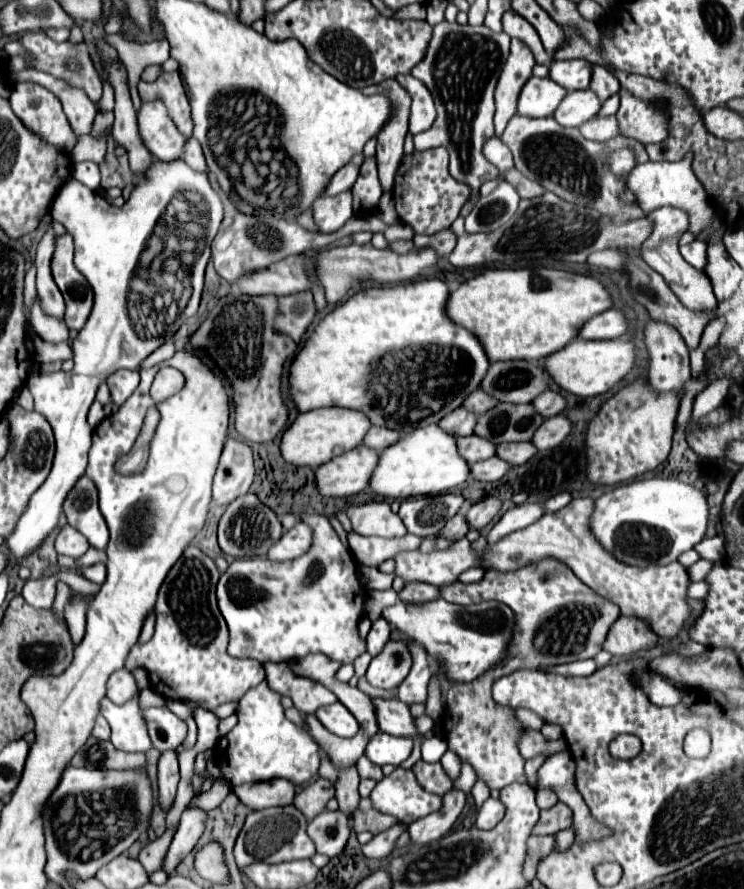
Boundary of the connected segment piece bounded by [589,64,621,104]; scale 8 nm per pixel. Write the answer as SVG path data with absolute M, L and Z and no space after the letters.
M593 64L589 90L593 90L597 94L597 98L601 100L601 104L603 104L609 96L617 94L621 90L621 86L619 86L619 80L613 78L613 74L607 68L603 68L599 64Z

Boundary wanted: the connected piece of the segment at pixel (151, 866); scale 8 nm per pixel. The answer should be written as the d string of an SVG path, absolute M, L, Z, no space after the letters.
M167 832L161 838L149 842L141 852L139 852L139 862L147 868L147 872L155 872L163 868L163 858L167 854L167 846L171 844L173 834Z

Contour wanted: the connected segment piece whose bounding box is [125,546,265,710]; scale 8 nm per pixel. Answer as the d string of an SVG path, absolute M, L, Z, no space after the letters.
M195 546L185 548L159 590L153 638L147 644L135 644L125 662L127 670L145 668L151 688L157 694L179 702L195 702L205 710L215 710L225 702L239 700L251 686L257 686L265 678L259 662L251 658L231 658L227 654L229 630L217 608L217 582L219 570L215 562Z

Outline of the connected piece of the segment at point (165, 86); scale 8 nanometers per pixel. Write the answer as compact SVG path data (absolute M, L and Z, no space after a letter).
M165 72L161 74L155 82L143 82L143 100L151 98L161 98L169 110L169 116L173 118L175 126L183 136L189 136L193 132L193 122L191 122L191 108L189 100L185 96L185 88L181 82L179 72Z

